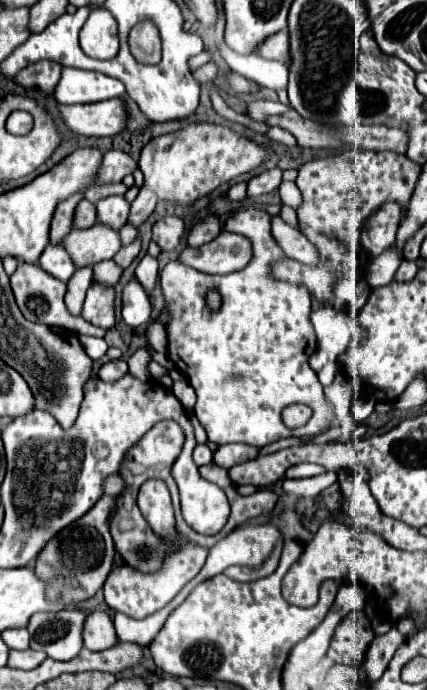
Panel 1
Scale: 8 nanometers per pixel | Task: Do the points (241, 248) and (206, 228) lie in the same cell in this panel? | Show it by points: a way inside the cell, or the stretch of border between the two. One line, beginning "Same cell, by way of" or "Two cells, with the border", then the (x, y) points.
Two cells, with the border (188, 246), (196, 248), (202, 247), (205, 243), (213, 242), (213, 239), (216, 239), (222, 233), (222, 231)

